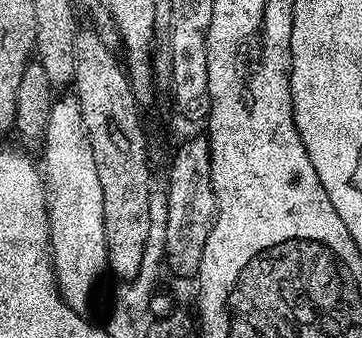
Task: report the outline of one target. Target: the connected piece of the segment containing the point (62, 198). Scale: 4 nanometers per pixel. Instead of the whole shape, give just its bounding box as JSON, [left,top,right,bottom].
[44,96,108,315]

